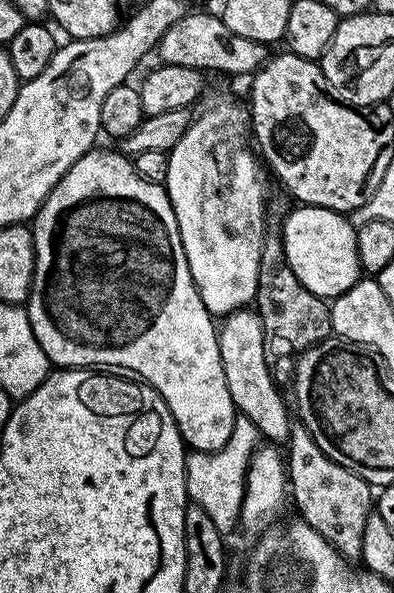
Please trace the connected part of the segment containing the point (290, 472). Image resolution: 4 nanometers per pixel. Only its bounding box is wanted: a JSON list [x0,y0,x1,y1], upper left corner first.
[285,422,373,562]

